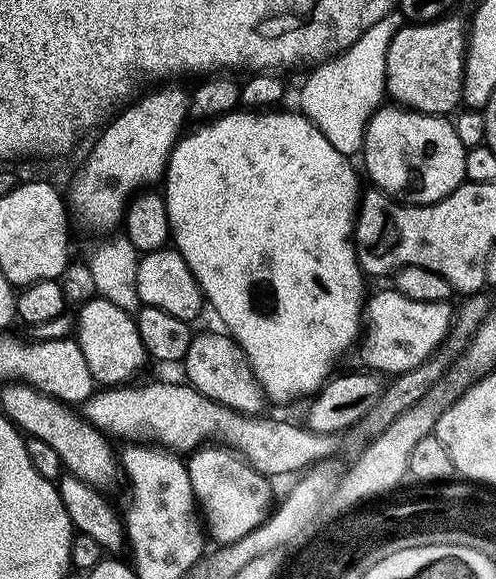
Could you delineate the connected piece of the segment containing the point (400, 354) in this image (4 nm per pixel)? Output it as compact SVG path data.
M389 289L389 291L380 291L377 293L376 296L373 297L372 300L369 298L367 300L368 303L368 336L364 339L364 344L360 347L360 359L362 362L365 363L367 370L372 373L385 373L384 371L389 371L389 376L395 377L399 375L401 372L408 371L414 369L420 363L426 362L427 359L431 357L431 355L439 350L442 346L444 340L448 336L449 326L450 326L450 311L448 313L448 306L447 302L442 303L427 303L426 301L414 301L410 297L406 297L398 290Z

